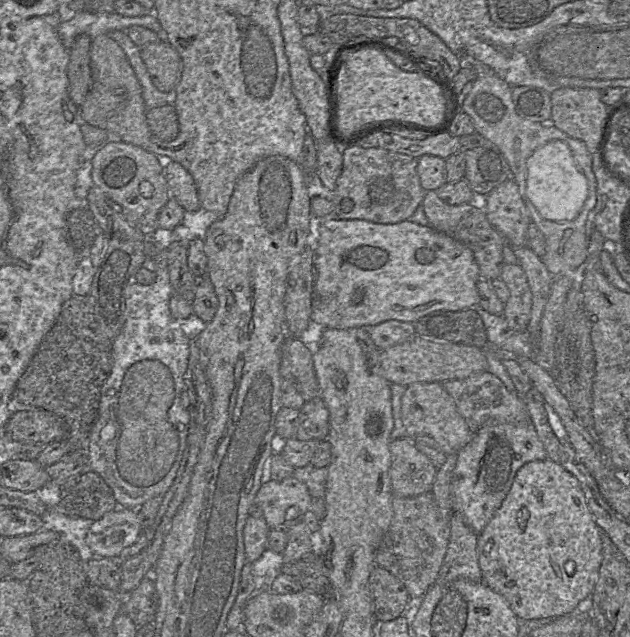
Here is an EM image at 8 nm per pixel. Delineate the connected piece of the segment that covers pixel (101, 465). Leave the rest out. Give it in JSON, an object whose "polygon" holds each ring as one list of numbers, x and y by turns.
{"polygon":[[166,249,160,257,148,257,143,265,153,271,156,278,152,284,141,285,133,281,126,288,126,320,113,342,112,368,101,387,97,418,86,446,88,468,104,479,118,504,132,509,138,509,148,499,163,496,170,488,186,447,190,422,190,412,182,407,180,398,186,389,184,375,188,367,189,339,181,328,181,322,170,313,173,293]]}

